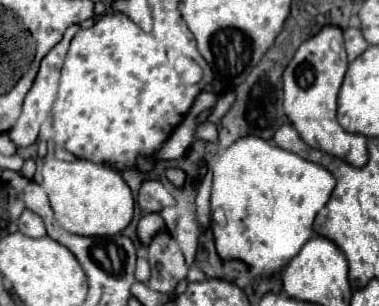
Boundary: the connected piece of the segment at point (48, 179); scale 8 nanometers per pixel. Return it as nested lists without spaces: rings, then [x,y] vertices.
[[[51,160],[43,166],[43,188],[57,222],[67,232],[81,236],[113,236],[133,220],[133,194],[121,174],[109,166],[89,160]]]

